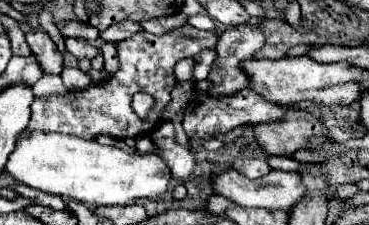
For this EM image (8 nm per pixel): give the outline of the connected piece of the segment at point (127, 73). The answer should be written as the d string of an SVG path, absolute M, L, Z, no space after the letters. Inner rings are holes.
M185 23L173 31L163 35L153 35L147 31L139 31L129 39L117 43L117 57L119 57L119 71L111 75L107 81L95 83L83 91L67 91L63 95L47 95L35 97L31 105L31 121L27 131L57 131L67 135L77 135L83 139L97 139L99 135L109 135L113 139L127 139L127 137L141 137L149 135L161 121L163 111L171 103L171 89L177 85L173 67L179 59L195 57L205 47L215 49L219 35L215 31L201 31L193 25ZM189 37L197 37L191 41ZM137 93L149 93L155 99L153 119L141 121L131 109L131 97Z

